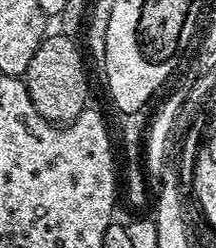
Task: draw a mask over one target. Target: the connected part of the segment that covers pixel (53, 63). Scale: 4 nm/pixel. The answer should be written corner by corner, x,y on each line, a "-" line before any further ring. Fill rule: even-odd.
64,35
46,36
39,43
31,64
24,75
25,86
31,95
31,103
43,119
54,123
68,123
77,118
90,104
89,73
85,70
85,57
74,38

